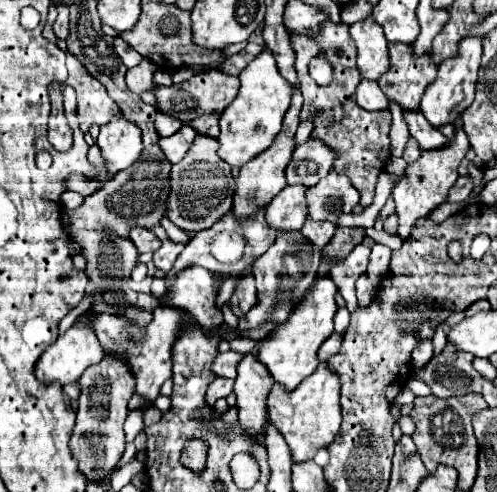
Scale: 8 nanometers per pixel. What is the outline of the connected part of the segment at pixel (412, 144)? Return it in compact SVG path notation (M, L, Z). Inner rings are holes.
M409 138L407 148L405 148L405 152L403 152L405 162L407 162L407 164L411 164L411 162L415 162L419 156L421 156L421 148L419 148L419 144L417 144L413 138Z

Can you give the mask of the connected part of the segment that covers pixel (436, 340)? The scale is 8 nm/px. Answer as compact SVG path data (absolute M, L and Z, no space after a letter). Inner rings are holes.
M445 324L437 326L437 332L433 336L433 354L441 354L441 350L445 350L447 338L445 338Z

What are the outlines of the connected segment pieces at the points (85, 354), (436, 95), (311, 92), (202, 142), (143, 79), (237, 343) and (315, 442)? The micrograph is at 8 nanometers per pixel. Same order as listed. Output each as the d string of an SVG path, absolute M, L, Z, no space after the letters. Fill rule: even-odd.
M73 324L65 334L61 334L39 358L37 366L35 366L35 376L41 378L41 382L61 382L61 384L67 384L67 382L75 382L81 378L81 374L101 362L101 358L105 356L97 336L93 334L93 330L89 330L89 326L81 326L81 324Z
M465 38L459 46L459 54L455 58L445 60L439 66L435 82L425 90L421 100L421 112L429 120L431 126L439 128L445 124L453 124L465 108L471 106L475 96L475 82L477 82L477 70L481 64L481 38Z
M325 22L321 34L315 40L311 40L307 36L291 34L291 42L293 42L293 48L297 52L295 70L299 74L301 94L305 98L305 104L301 110L301 120L309 118L315 112L319 114L319 118L315 122L313 138L319 138L319 140L327 142L329 146L333 146L333 150L337 152L335 170L339 174L345 174L353 182L353 186L361 194L361 206L367 208L373 204L377 176L385 170L385 164L391 156L391 140L389 140L391 114L389 112L367 112L367 110L359 108L355 102L355 88L361 82L361 74L355 66L357 48L355 48L355 42L349 34L347 24ZM321 48L325 48L323 54L333 68L333 78L327 86L317 86L317 82L309 76L309 62L319 54ZM335 48L343 48L343 54L337 56Z
M197 136L191 150L171 168L171 192L167 202L167 218L185 232L211 228L227 210L231 210L235 180L231 166L217 156L219 142L209 136Z
M143 58L137 66L127 70L127 86L131 92L143 94L143 92L151 92L153 90L153 72L145 74L145 68L153 68L153 62L149 62L147 58Z
M237 338L230 342L231 350L235 352L252 353L254 355L259 354L259 347L257 343L251 339Z
M331 334L319 348L319 368L305 378L293 392L285 392L283 386L273 384L273 390L269 394L269 422L281 432L285 442L291 450L291 462L301 464L307 460L313 460L317 450L327 448L335 436L339 434L341 426L341 404L339 404L339 380L337 374L333 374L327 368L327 358L335 356L341 348L341 334Z

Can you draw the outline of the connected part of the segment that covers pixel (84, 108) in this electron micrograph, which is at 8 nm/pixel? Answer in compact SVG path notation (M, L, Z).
M67 52L67 86L73 86L73 90L77 92L77 116L81 122L81 130L87 132L93 124L103 126L105 122L109 122L115 116L121 116L121 108L117 106L117 102L113 102L113 98L109 98L105 86L101 86L101 82L97 82L91 74L85 72L85 68L81 66L81 62Z

